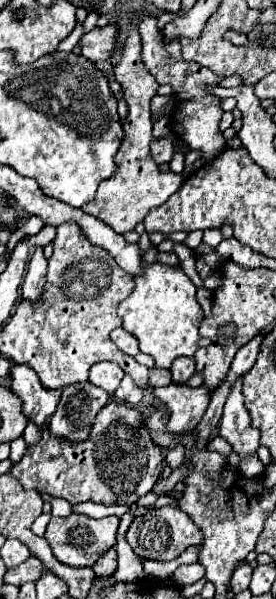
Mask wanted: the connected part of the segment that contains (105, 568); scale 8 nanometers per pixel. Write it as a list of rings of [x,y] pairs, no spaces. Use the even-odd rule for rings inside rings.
[[[115,549],[107,551],[107,555],[103,555],[103,559],[99,559],[99,563],[95,563],[95,567],[93,567],[97,577],[109,577],[109,575],[115,573],[115,569],[117,569],[117,553],[115,553]]]

